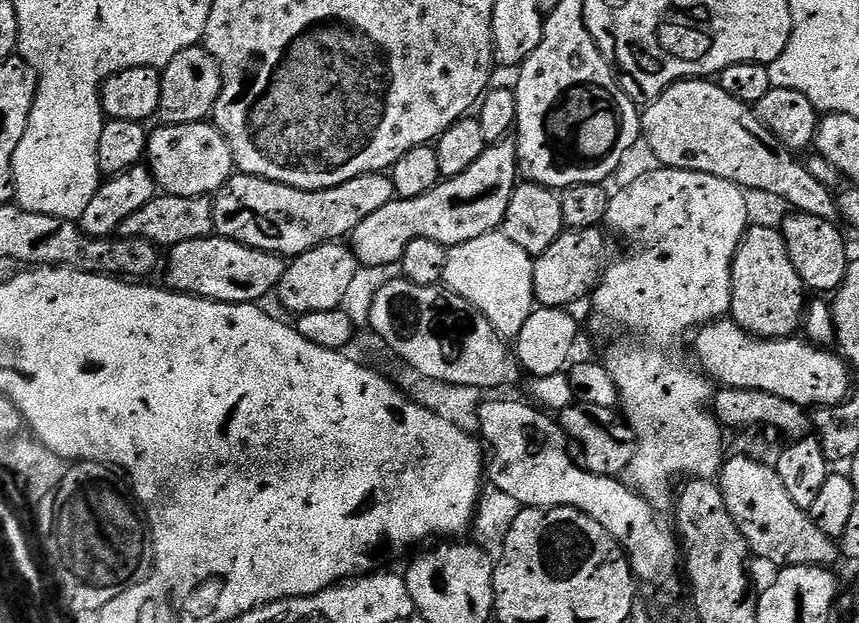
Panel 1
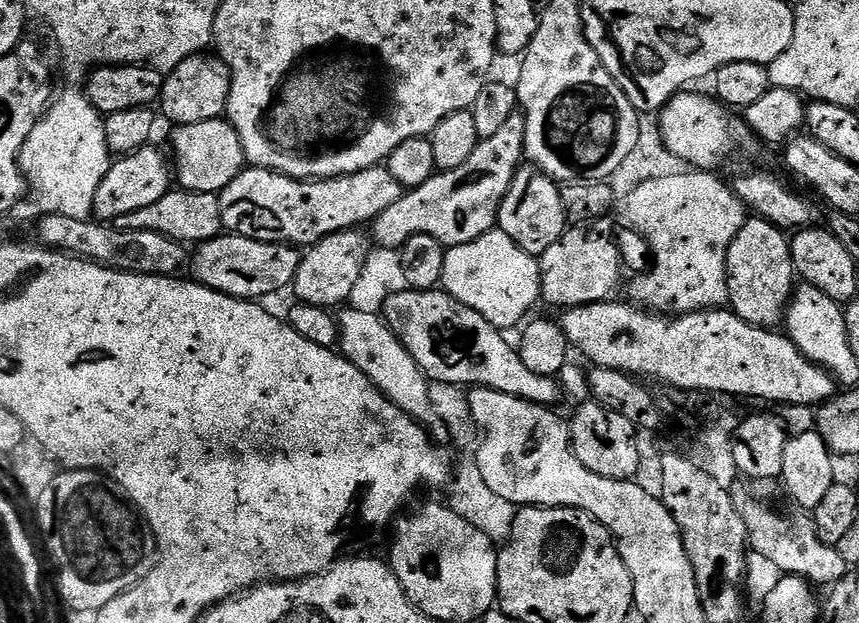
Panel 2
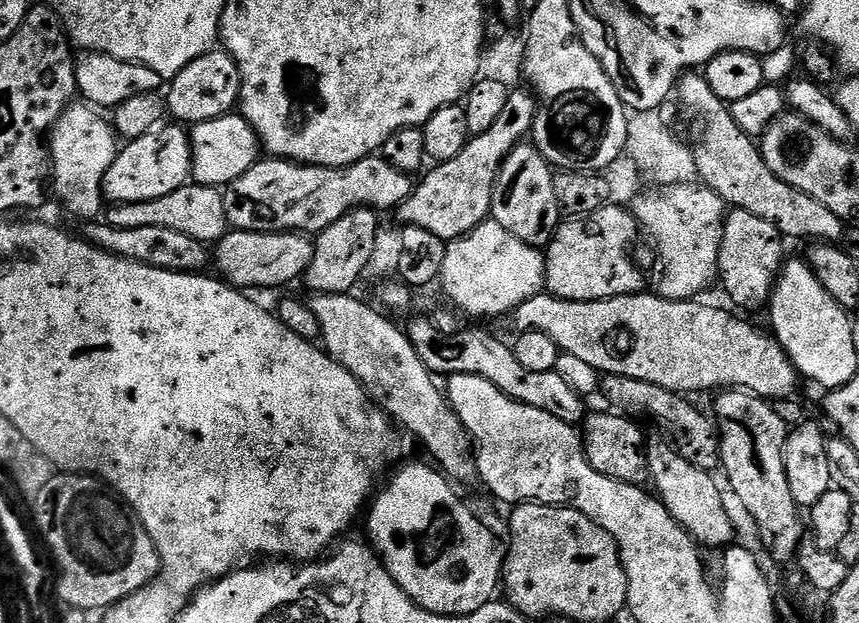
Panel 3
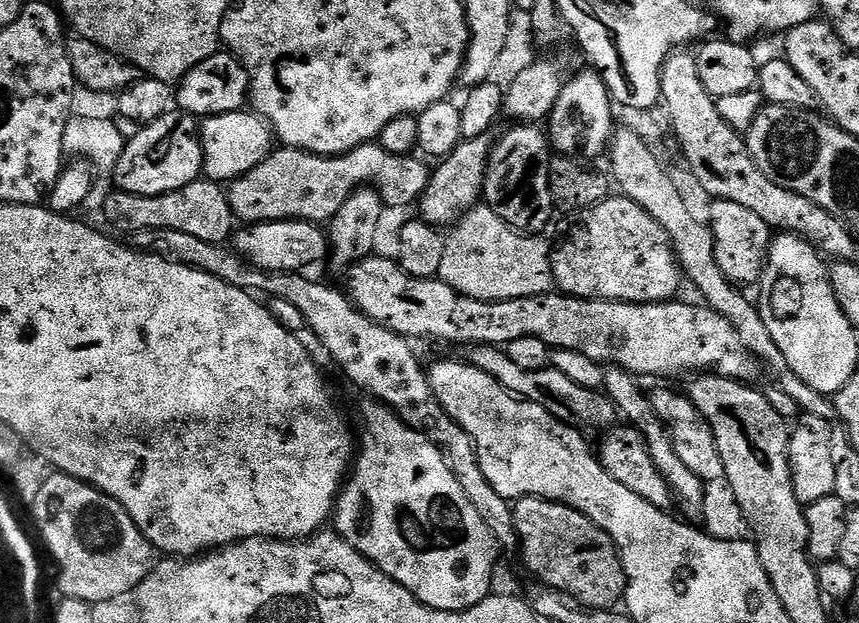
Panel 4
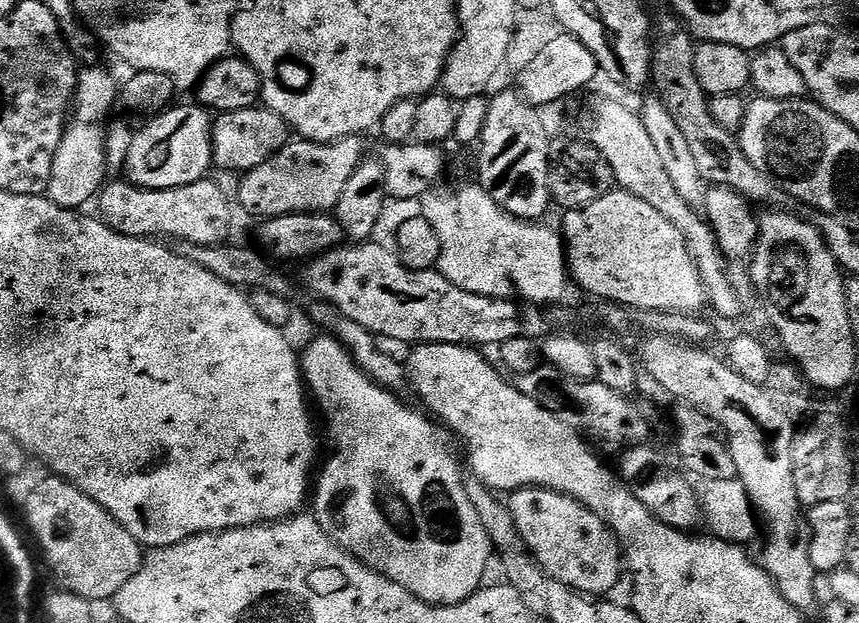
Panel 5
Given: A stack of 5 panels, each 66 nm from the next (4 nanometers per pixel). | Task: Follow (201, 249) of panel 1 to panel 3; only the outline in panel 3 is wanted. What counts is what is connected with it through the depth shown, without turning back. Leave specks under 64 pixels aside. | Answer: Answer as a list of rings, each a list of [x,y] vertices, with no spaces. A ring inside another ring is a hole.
[[[230,230],[226,233],[222,239],[218,241],[214,248],[214,268],[216,268],[221,277],[227,283],[231,284],[232,287],[238,288],[241,290],[252,290],[248,288],[284,288],[287,284],[292,284],[296,279],[303,277],[307,273],[310,262],[314,262],[314,250],[316,249],[313,237],[311,235],[305,234],[303,232],[238,232],[235,230]]]

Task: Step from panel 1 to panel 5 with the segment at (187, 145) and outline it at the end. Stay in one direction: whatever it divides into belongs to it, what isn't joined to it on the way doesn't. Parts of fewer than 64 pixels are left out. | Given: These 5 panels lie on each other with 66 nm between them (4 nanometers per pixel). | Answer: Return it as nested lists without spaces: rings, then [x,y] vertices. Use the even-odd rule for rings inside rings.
[[[257,106],[246,110],[221,112],[215,117],[212,125],[212,158],[217,169],[225,168],[228,172],[243,174],[262,166],[278,150],[290,143],[290,129],[278,114],[270,109]]]

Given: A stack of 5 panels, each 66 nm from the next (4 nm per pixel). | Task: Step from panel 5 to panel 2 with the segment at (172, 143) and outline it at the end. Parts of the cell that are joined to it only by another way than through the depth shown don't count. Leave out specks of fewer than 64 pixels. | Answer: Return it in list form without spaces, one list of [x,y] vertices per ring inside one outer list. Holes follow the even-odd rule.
[[[149,146],[109,163],[106,178],[102,178],[98,194],[94,194],[92,216],[100,222],[114,222],[120,216],[134,214],[134,210],[142,206],[154,206],[154,202],[165,196],[174,184],[169,157],[165,153],[164,156],[155,146]]]

